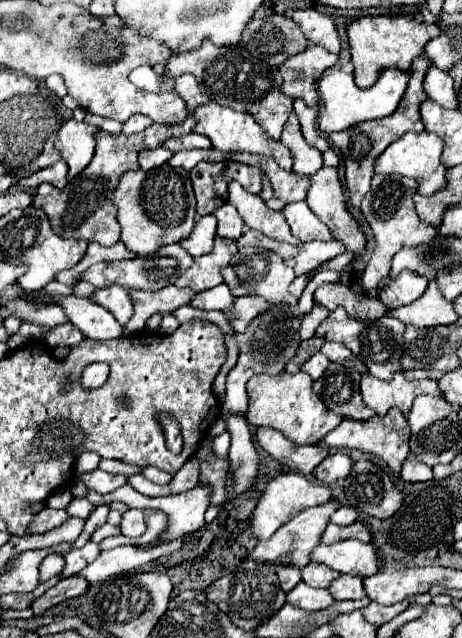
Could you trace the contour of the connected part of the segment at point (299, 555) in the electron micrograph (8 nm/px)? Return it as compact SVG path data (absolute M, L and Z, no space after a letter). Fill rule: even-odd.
M330 499L330 501L324 503L324 505L316 505L316 507L306 509L302 515L294 517L290 523L286 523L284 527L280 527L270 539L260 541L260 543L256 545L256 549L252 551L250 559L254 559L254 561L276 561L280 555L292 555L290 565L298 565L298 567L308 565L308 563L310 563L310 553L312 553L312 549L320 543L322 533L324 533L328 521L330 521L330 515L332 515L338 507L340 507L340 503L338 503L336 499Z

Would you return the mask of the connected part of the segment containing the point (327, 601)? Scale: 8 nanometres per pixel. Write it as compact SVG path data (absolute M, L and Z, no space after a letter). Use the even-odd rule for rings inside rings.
M300 581L290 593L286 593L286 603L296 605L304 611L320 611L332 605L334 597L330 595L328 589L314 589L304 581Z

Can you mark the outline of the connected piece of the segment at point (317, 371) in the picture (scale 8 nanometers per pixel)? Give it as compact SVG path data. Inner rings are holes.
M316 353L316 355L312 355L304 365L302 365L302 371L304 373L308 373L314 381L326 371L326 367L330 365L330 361L326 359L326 355L322 355L322 353Z

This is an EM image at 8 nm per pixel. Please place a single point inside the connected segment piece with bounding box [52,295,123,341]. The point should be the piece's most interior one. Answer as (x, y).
(94, 321)

